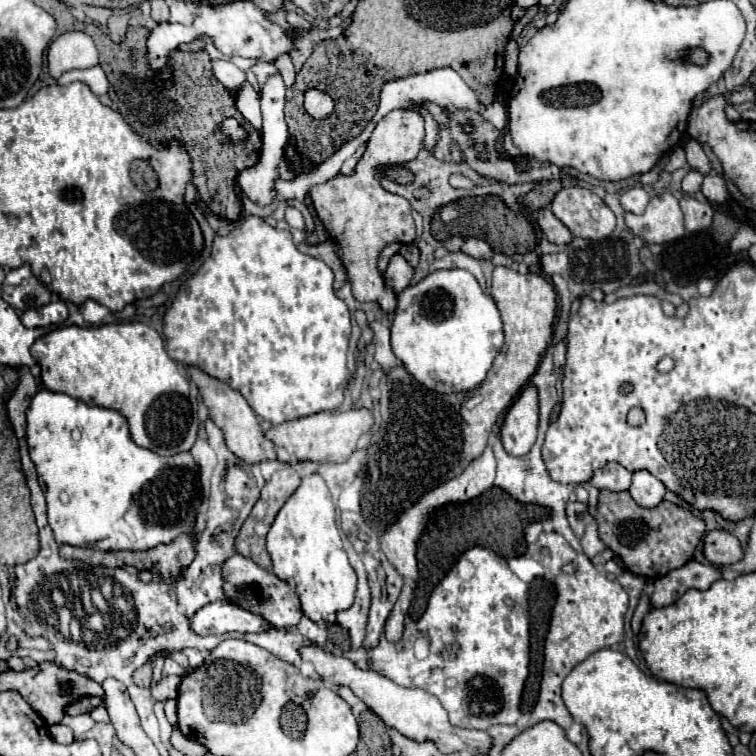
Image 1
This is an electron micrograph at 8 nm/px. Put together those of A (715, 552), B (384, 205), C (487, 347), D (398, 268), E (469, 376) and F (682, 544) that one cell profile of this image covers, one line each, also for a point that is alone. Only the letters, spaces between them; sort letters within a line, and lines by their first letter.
A
B
C E
D
F

